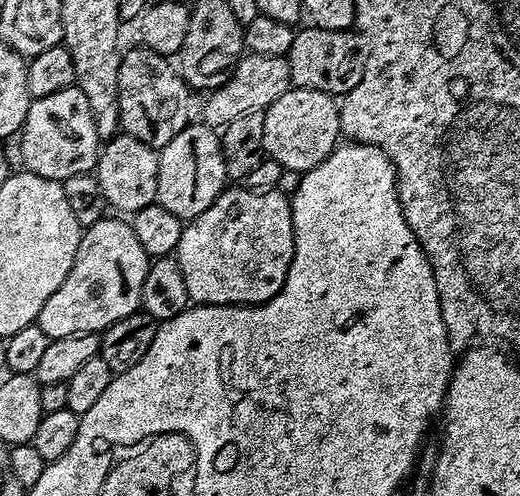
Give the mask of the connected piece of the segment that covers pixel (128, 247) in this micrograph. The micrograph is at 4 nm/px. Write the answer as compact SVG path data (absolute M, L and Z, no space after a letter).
M118 216L102 217L97 223L82 230L77 247L77 255L73 259L73 267L69 267L69 275L65 275L65 283L45 299L45 307L39 312L38 325L49 338L77 335L78 333L102 334L117 319L125 319L125 315L136 312L141 305L141 287L145 283L149 258L145 247L137 240L130 220Z

